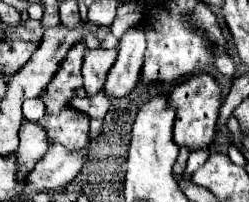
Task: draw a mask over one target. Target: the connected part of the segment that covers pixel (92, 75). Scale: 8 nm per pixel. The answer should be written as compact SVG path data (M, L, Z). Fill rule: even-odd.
M90 49L90 51L86 51L84 67L82 67L86 97L92 97L102 91L102 87L106 83L106 75L108 75L114 61L116 61L116 49Z

